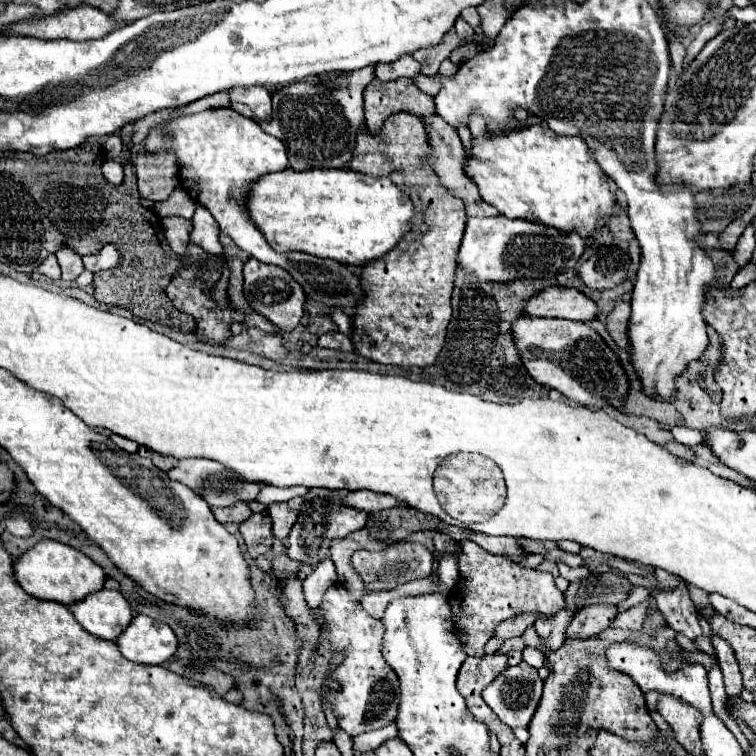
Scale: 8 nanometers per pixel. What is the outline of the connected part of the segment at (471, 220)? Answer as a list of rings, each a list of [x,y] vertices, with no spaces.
[[[467,217],[465,235],[459,249],[459,267],[473,273],[479,281],[507,283],[515,279],[555,279],[571,271],[583,255],[587,241],[575,233],[561,233],[553,227],[527,223],[523,219]]]

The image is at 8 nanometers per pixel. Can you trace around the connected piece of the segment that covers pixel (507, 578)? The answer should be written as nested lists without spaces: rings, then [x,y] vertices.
[[[461,541],[461,553],[457,555],[457,563],[459,563],[461,577],[459,577],[459,583],[455,585],[455,589],[451,589],[451,593],[449,593],[449,605],[453,611],[455,631],[467,633],[467,641],[463,641],[463,651],[467,655],[483,657],[485,655],[485,641],[493,635],[493,629],[505,619],[511,619],[511,617],[523,615],[523,613],[555,615],[559,609],[565,607],[565,595],[557,589],[551,573],[543,573],[537,569],[525,569],[525,567],[517,565],[515,561],[511,561],[509,557],[483,551],[473,541]]]

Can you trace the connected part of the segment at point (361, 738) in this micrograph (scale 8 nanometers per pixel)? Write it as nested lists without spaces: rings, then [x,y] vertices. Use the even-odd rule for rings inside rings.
[[[389,723],[377,731],[371,731],[371,733],[363,733],[363,735],[357,735],[353,737],[353,749],[357,753],[369,753],[369,751],[375,751],[375,747],[383,745],[387,739],[391,737],[397,737],[397,727],[395,723]]]

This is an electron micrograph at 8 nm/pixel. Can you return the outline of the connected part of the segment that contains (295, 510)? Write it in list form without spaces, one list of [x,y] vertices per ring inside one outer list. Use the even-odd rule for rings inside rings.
[[[295,497],[295,499],[289,499],[285,503],[271,503],[271,505],[267,505],[267,515],[273,519],[273,535],[277,539],[283,541],[289,535],[293,523],[297,521],[301,503],[303,503],[303,499]]]

